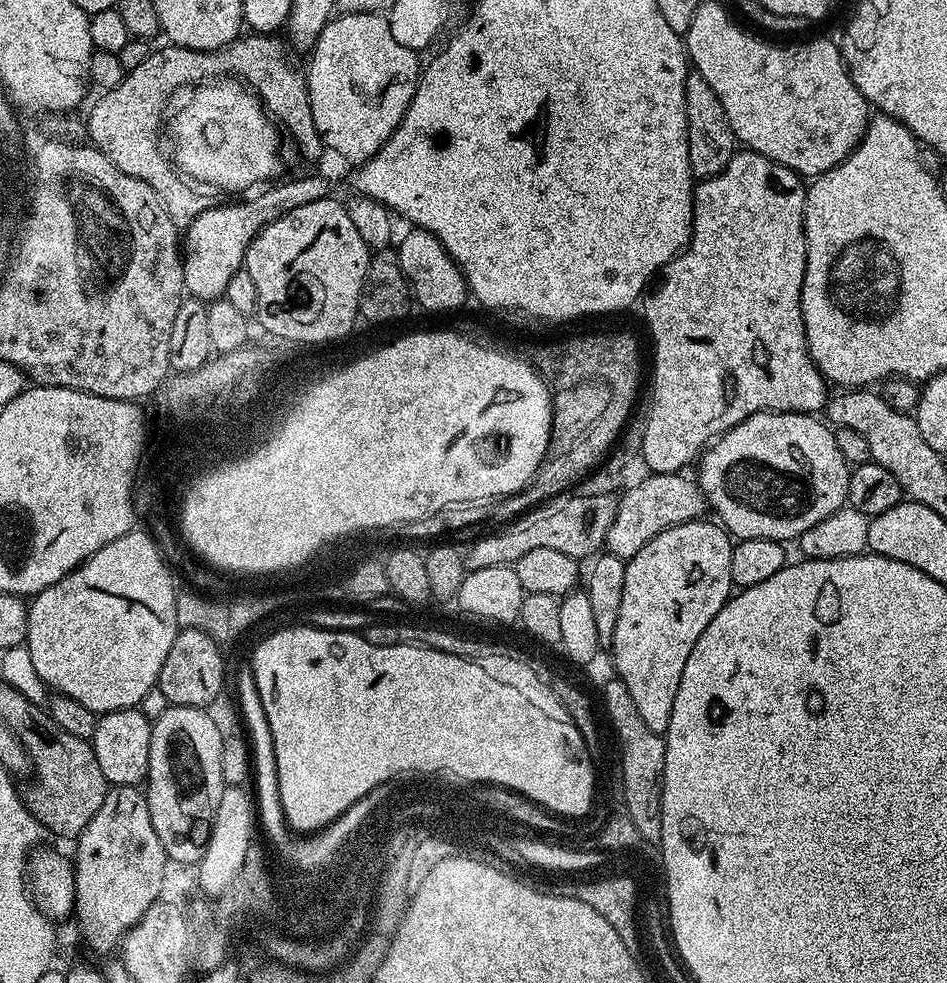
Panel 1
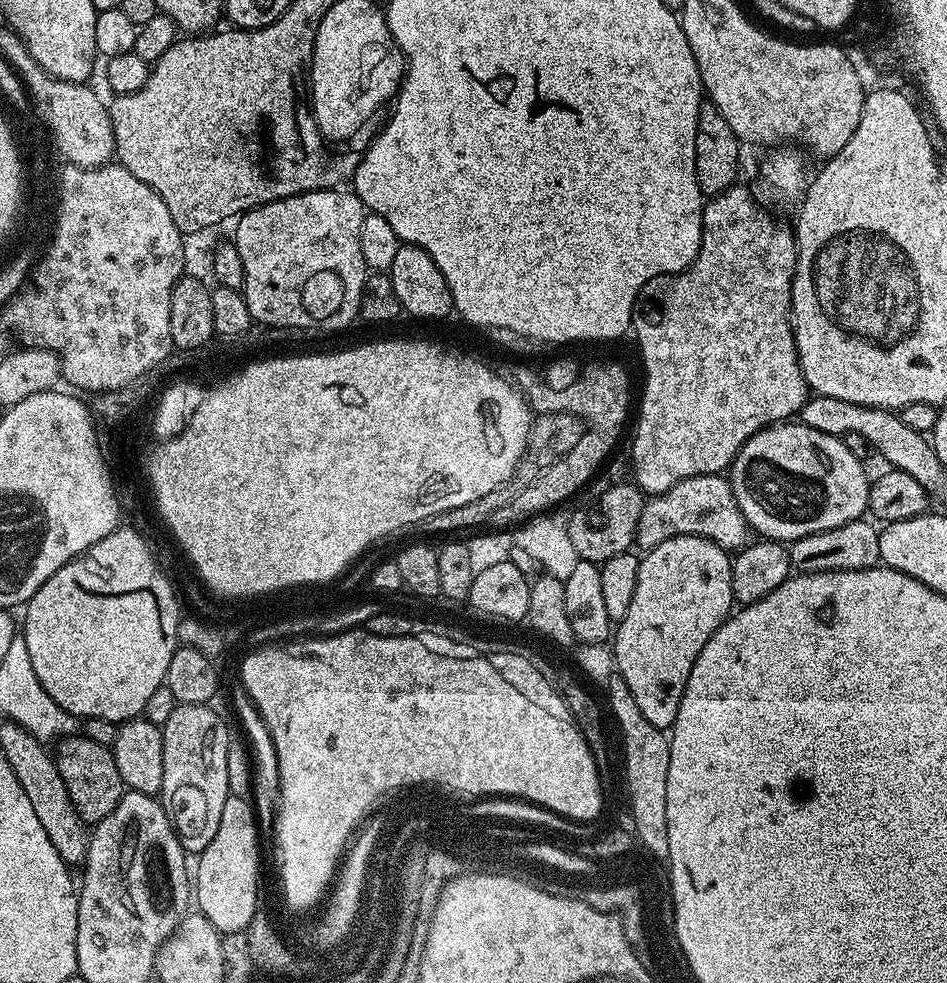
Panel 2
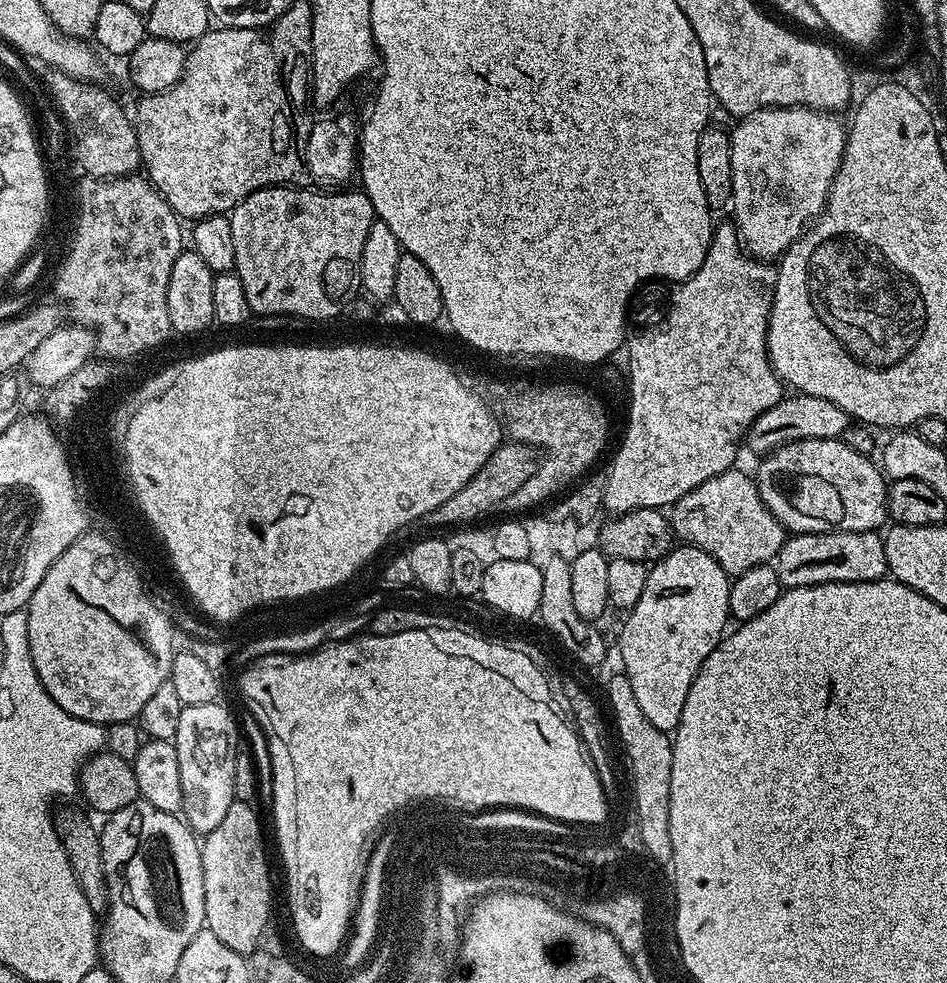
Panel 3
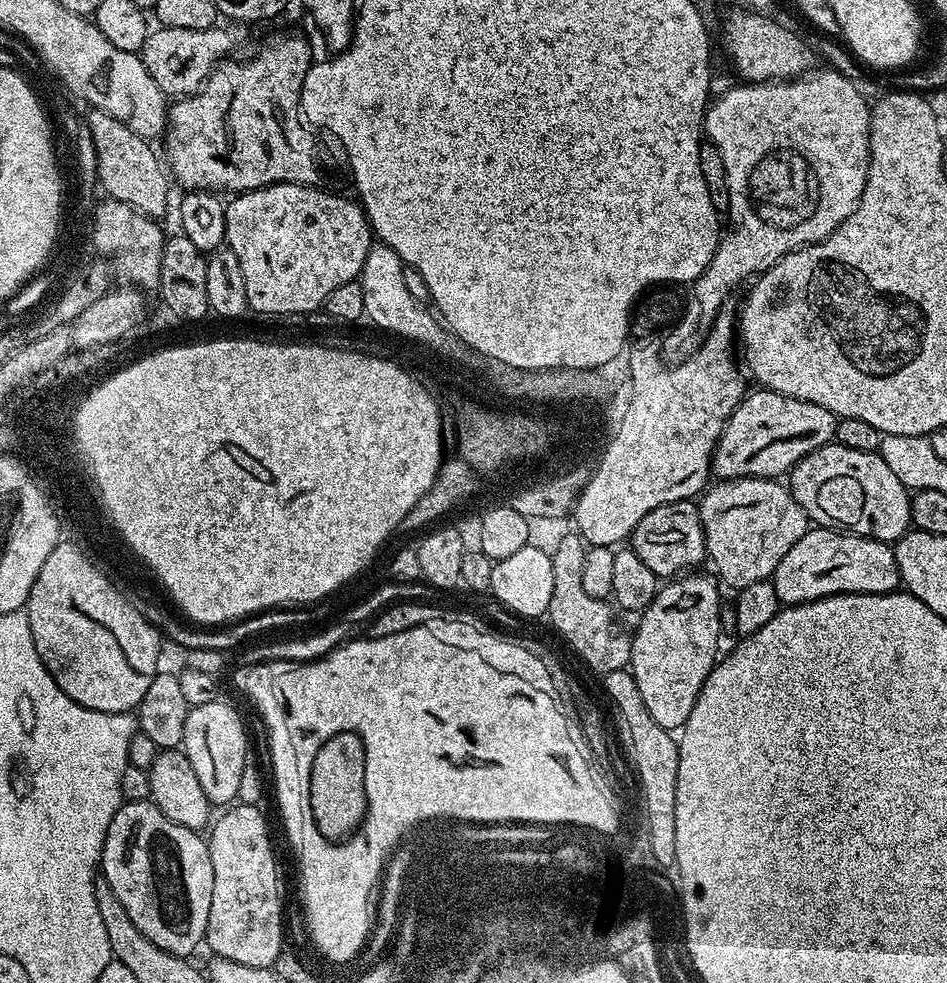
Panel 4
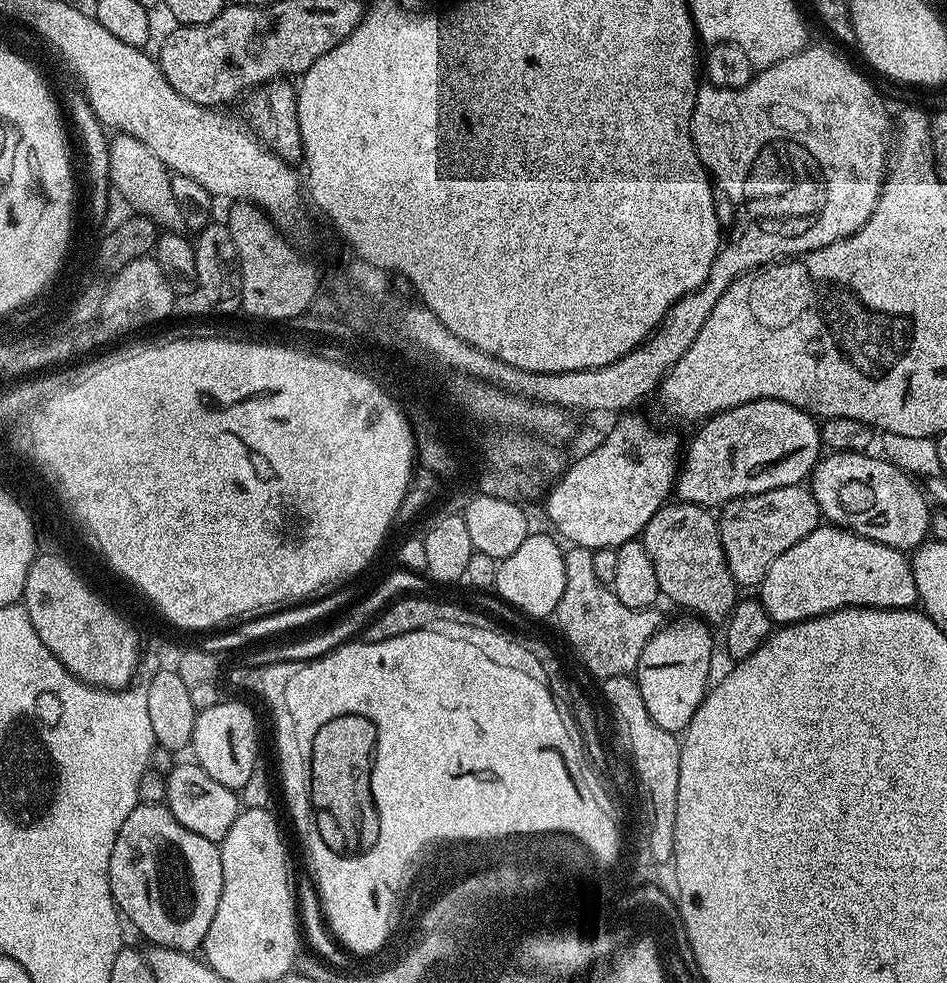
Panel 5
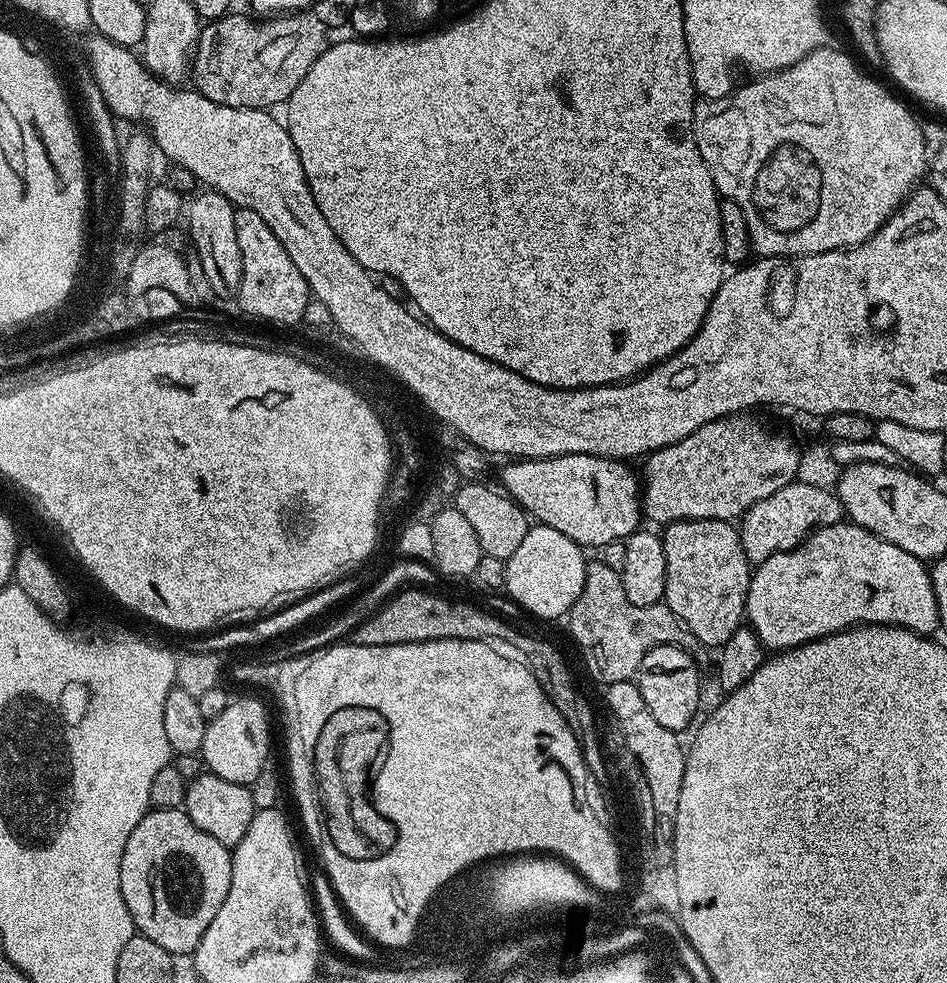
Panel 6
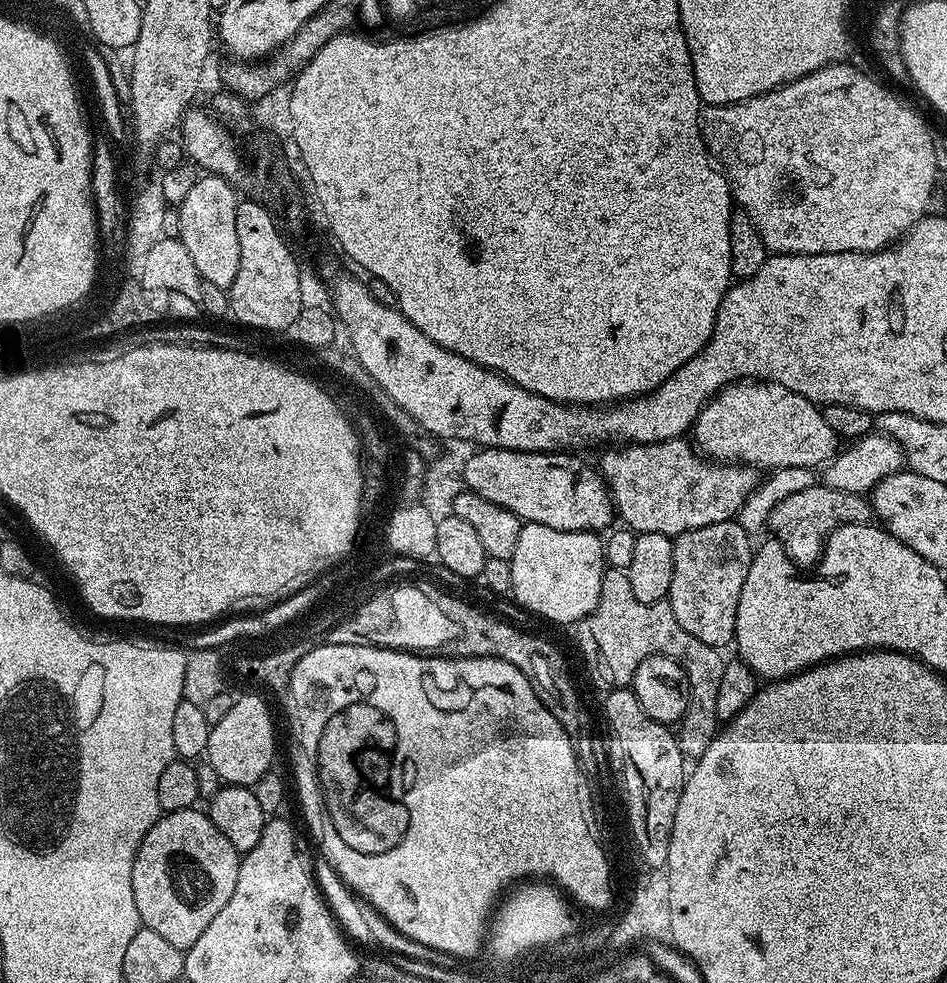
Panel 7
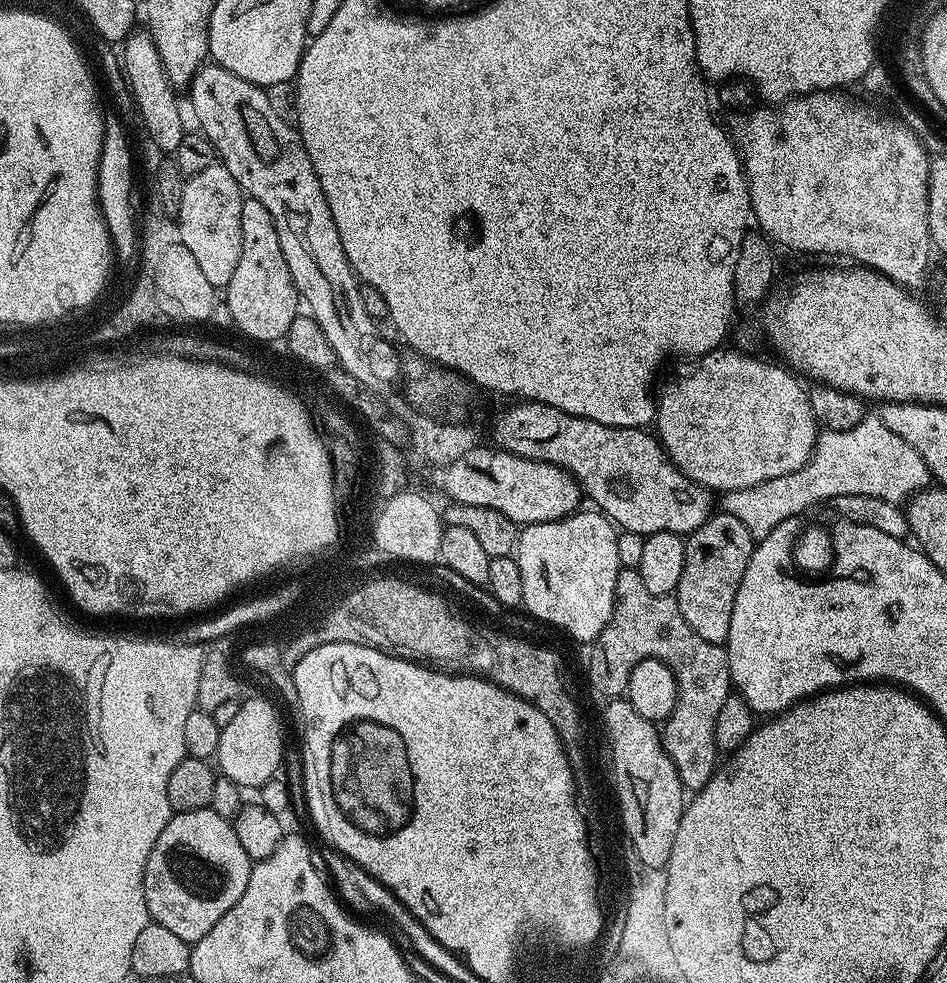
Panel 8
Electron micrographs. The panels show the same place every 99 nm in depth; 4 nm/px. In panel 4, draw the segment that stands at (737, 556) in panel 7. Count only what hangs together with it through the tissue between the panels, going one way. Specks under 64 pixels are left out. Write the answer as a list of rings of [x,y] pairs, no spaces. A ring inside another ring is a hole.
[[[692,500],[670,502],[666,506],[658,506],[650,510],[634,526],[630,537],[630,547],[658,578],[675,578],[689,570],[696,570],[706,560],[706,542],[700,521],[699,507]]]

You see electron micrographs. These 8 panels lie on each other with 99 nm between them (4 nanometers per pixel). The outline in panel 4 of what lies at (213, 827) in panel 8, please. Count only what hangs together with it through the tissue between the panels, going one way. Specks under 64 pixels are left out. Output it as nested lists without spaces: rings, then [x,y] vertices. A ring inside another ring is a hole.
[[[151,799],[127,801],[120,805],[110,822],[110,830],[106,830],[99,871],[118,901],[122,902],[130,921],[154,946],[188,958],[199,944],[201,947],[205,943],[210,898],[214,898],[214,865],[210,863],[208,841],[197,829],[170,822]]]

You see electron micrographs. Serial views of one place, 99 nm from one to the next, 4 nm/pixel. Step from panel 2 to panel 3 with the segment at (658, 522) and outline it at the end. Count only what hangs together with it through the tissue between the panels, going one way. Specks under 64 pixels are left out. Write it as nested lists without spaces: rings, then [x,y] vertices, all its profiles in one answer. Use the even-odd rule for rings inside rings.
[[[733,466],[702,482],[702,486],[694,486],[690,494],[678,498],[670,508],[670,523],[672,531],[681,541],[687,542],[693,548],[706,550],[722,566],[722,570],[728,573],[729,577],[735,578],[750,570],[750,566],[758,566],[775,561],[784,549],[786,529],[783,524],[774,518],[774,514],[764,505],[760,497],[760,490],[755,479],[752,480],[744,472],[739,472],[739,467]]]

